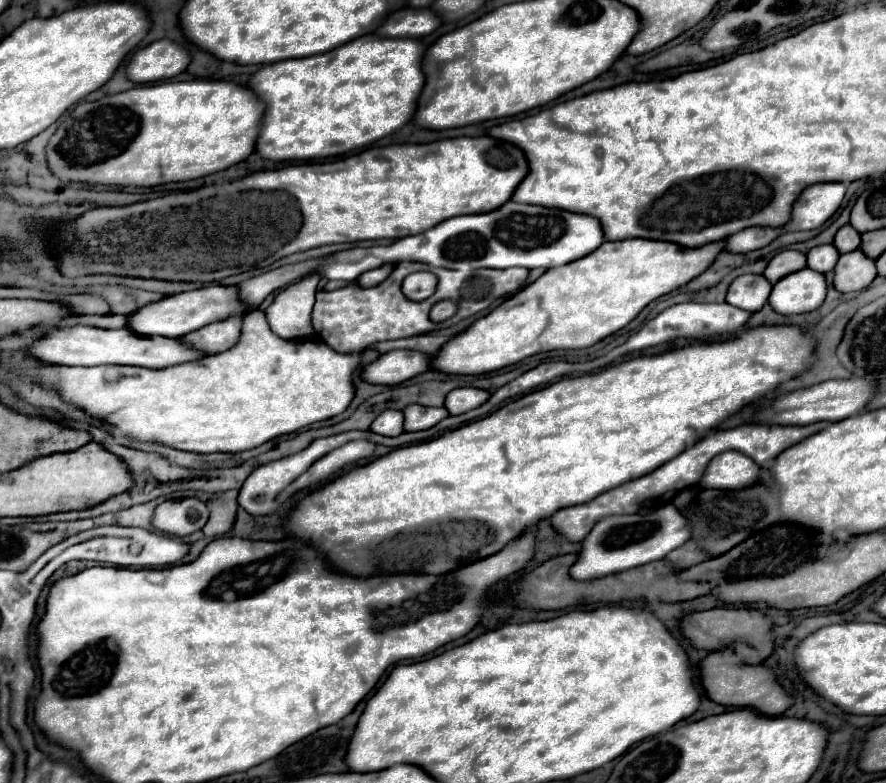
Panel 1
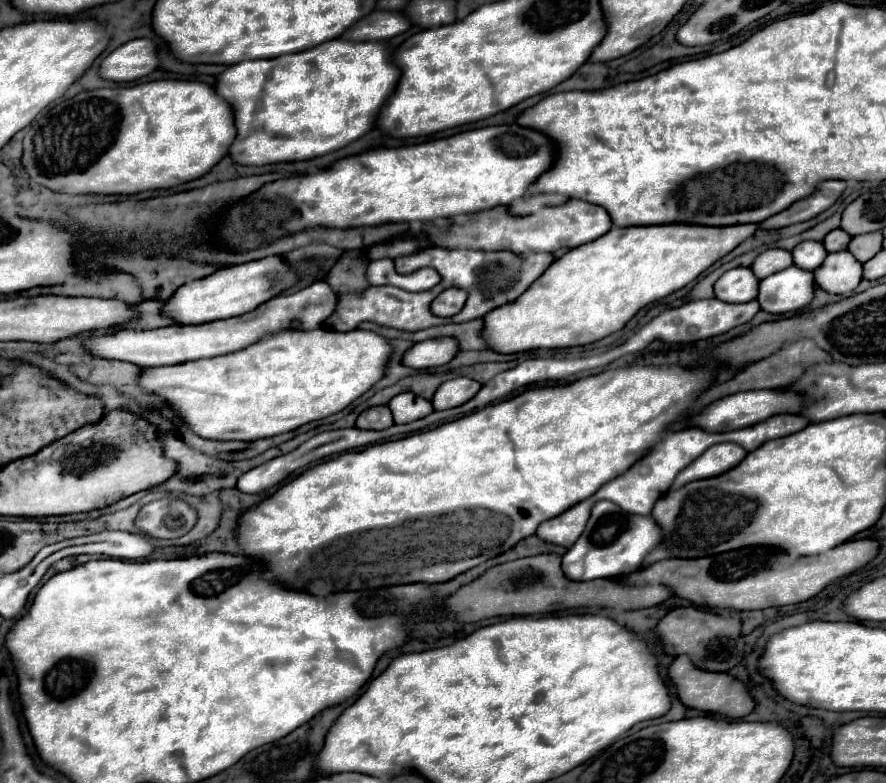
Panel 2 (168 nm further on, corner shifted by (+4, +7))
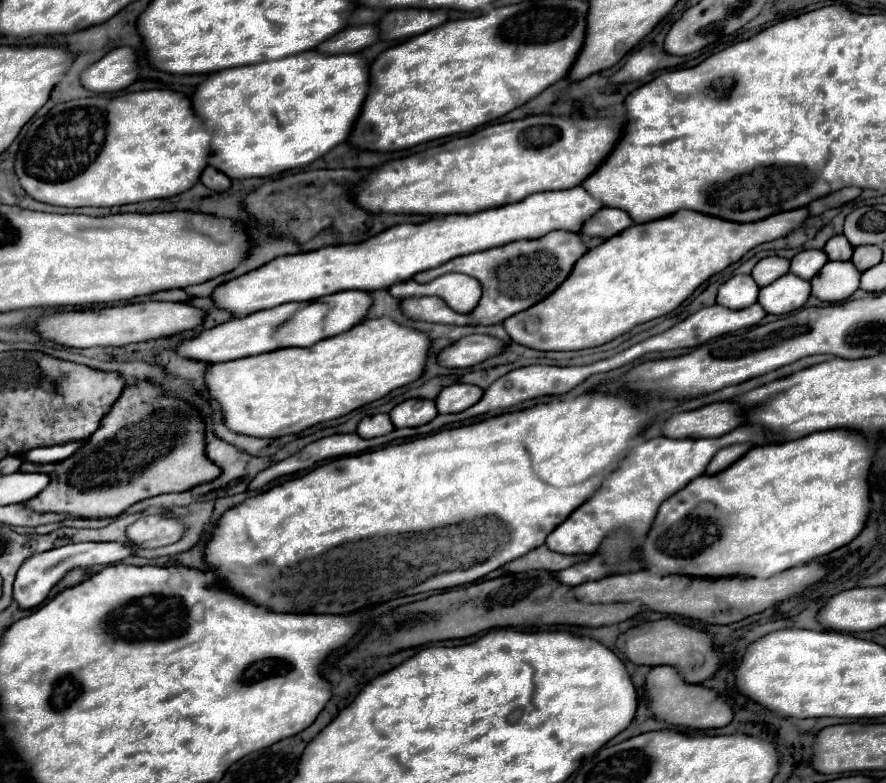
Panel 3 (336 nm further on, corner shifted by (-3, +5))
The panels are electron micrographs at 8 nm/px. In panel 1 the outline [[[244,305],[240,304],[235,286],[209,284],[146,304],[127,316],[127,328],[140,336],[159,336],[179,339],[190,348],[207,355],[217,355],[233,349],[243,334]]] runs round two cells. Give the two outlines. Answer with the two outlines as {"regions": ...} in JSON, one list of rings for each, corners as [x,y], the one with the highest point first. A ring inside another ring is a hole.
{"regions":[[[[209,284],[175,295],[165,296],[163,300],[146,304],[137,312],[131,312],[127,316],[127,328],[140,336],[159,336],[179,339],[180,337],[196,331],[210,323],[221,321],[232,315],[245,314],[244,305],[240,304],[235,286],[223,286],[222,284]]],[[[237,314],[210,323],[180,337],[179,341],[190,348],[196,348],[204,356],[223,353],[233,349],[243,334],[244,317],[245,314]]]]}

